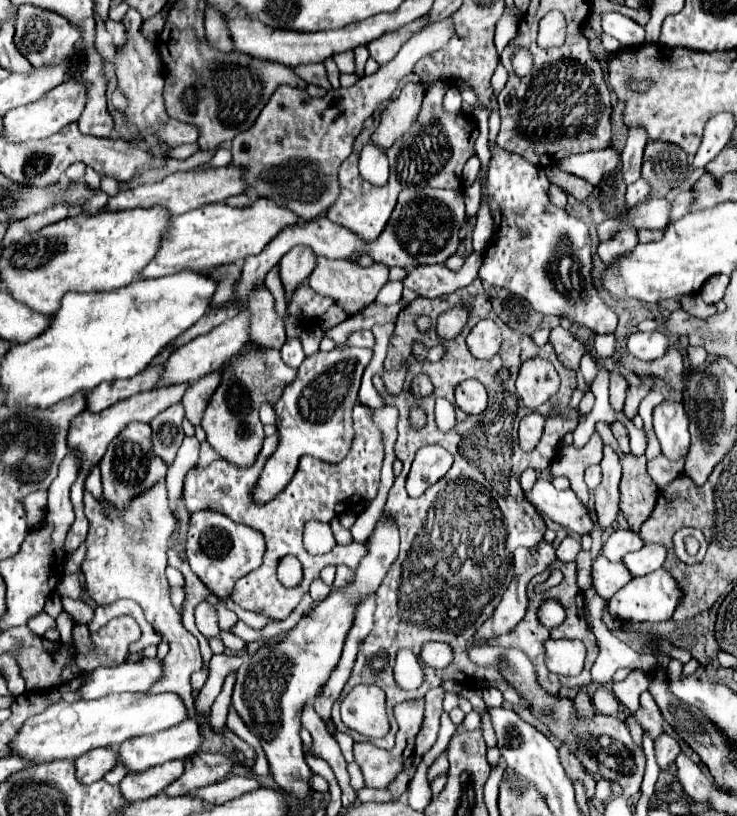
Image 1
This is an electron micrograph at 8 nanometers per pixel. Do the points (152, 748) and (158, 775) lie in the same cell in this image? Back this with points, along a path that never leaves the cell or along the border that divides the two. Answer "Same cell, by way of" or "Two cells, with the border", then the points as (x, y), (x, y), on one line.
Two cells, with the border (130, 771), (142, 772), (143, 770), (151, 769), (153, 766), (163, 765), (170, 761), (184, 761)

